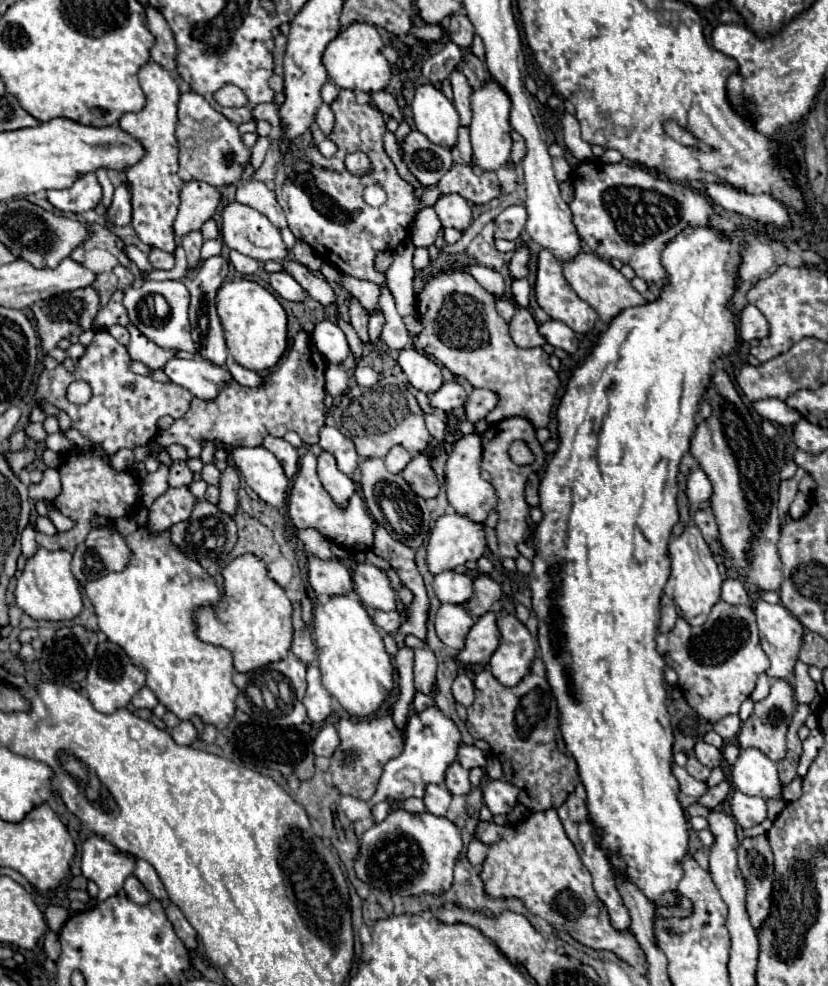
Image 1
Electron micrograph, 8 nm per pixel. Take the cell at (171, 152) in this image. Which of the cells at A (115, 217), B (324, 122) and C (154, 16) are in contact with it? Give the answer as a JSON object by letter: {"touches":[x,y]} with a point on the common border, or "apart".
{"A":{"touches":[130,201]},"B":"apart","C":{"touches":[161,66]}}

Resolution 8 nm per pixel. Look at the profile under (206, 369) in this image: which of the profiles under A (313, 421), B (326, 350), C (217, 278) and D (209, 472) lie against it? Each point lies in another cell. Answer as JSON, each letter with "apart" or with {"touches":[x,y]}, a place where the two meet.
{"A":{"touches":[212,397]},"B":"apart","C":{"touches":[208,361]},"D":"apart"}

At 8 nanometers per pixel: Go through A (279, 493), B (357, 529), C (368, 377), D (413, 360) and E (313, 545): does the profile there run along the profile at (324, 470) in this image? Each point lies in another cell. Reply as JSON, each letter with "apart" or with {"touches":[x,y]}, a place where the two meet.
{"A":"apart","B":{"touches":[327,491]},"C":"apart","D":"apart","E":"apart"}

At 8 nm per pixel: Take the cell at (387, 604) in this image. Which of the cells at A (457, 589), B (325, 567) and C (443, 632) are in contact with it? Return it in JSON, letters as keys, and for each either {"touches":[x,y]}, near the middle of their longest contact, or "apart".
{"A":"apart","B":{"touches":[351,579]},"C":"apart"}

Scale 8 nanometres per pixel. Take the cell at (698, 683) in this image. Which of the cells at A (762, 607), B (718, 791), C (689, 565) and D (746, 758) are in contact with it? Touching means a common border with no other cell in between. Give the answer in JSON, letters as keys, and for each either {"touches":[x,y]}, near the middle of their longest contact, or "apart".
{"A":{"touches":[759,639]},"B":"apart","C":{"touches":[704,621]},"D":"apart"}

